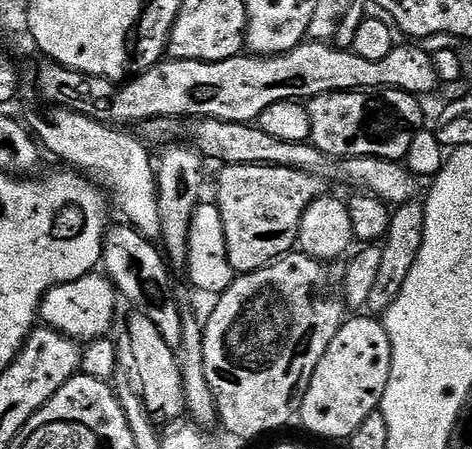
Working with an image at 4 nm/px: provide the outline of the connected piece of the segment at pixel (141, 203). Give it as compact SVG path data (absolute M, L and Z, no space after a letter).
M45 105L32 107L24 117L30 134L46 150L50 149L62 164L81 172L101 187L109 201L118 205L119 212L126 217L123 219L143 237L161 239L156 162L152 154L150 158L146 151L147 143L136 134L129 134L126 131L129 129L99 122L97 118L89 118L79 114L77 110L71 110L69 106Z

